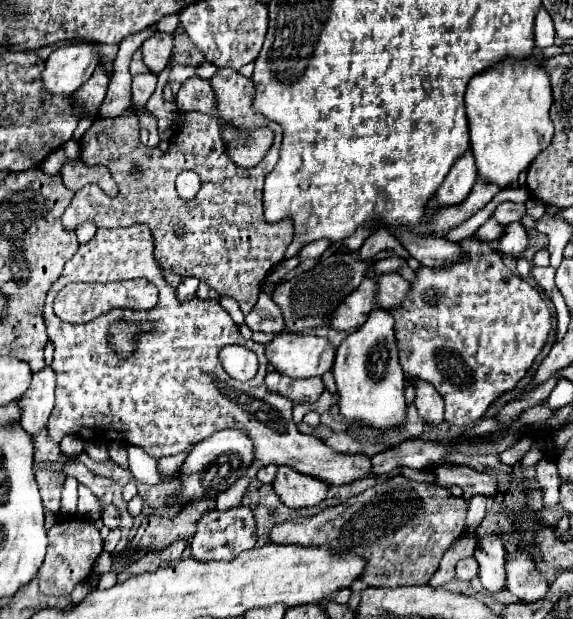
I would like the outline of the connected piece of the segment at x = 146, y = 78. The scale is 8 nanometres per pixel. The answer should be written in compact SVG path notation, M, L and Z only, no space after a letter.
M148 72L148 74L138 74L132 78L132 106L144 106L148 102L148 98L154 94L156 90L156 74Z

